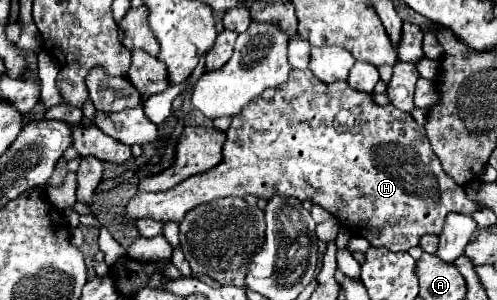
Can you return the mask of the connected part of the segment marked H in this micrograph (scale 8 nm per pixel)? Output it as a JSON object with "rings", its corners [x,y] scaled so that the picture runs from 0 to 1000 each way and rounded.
{"rings":[[[588,233],[571,280],[531,300],[487,380],[467,393],[467,420],[455,440],[455,493],[447,500],[447,547],[439,547],[439,560],[386,587],[338,640],[278,640],[254,680],[249,727],[262,753],[290,727],[366,740],[374,707],[410,673],[455,653],[495,660],[499,647],[535,667],[551,647],[592,653],[608,673],[624,667],[680,720],[680,740],[704,780],[732,787],[748,820],[773,820],[789,840],[841,820],[853,780],[885,780],[905,707],[950,720],[962,700],[962,680],[938,653],[934,627],[897,587],[857,467],[853,427],[821,373],[793,353],[761,353],[748,313],[708,300],[700,273],[652,280],[624,233]]]}

